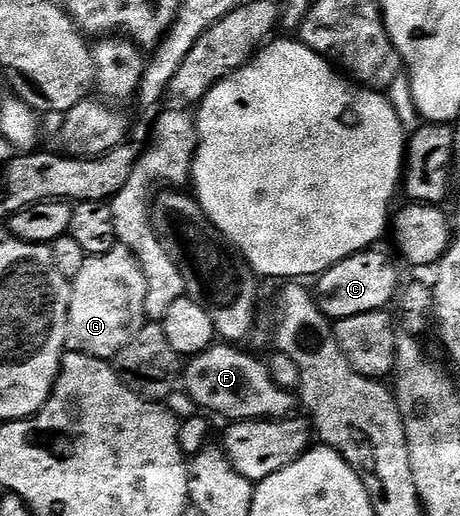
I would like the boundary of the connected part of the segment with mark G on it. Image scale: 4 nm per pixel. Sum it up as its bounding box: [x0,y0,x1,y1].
[67,244,146,360]

